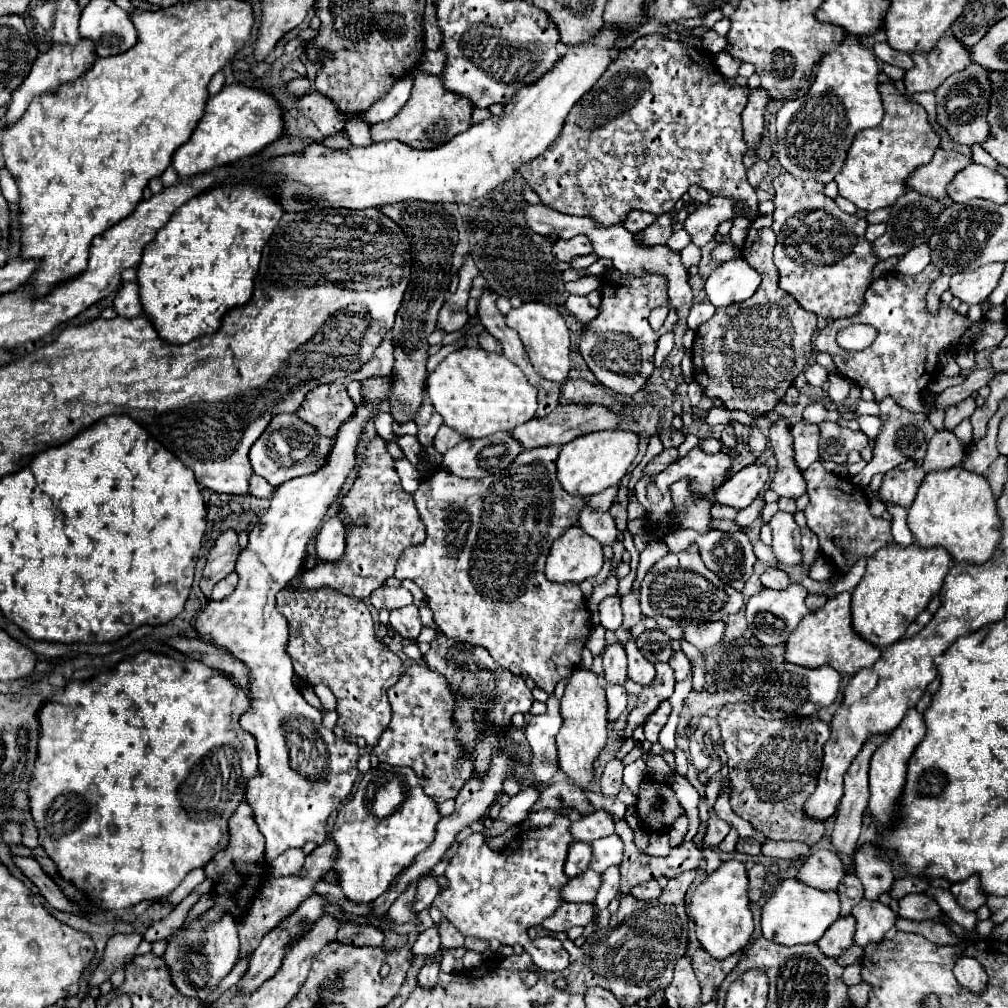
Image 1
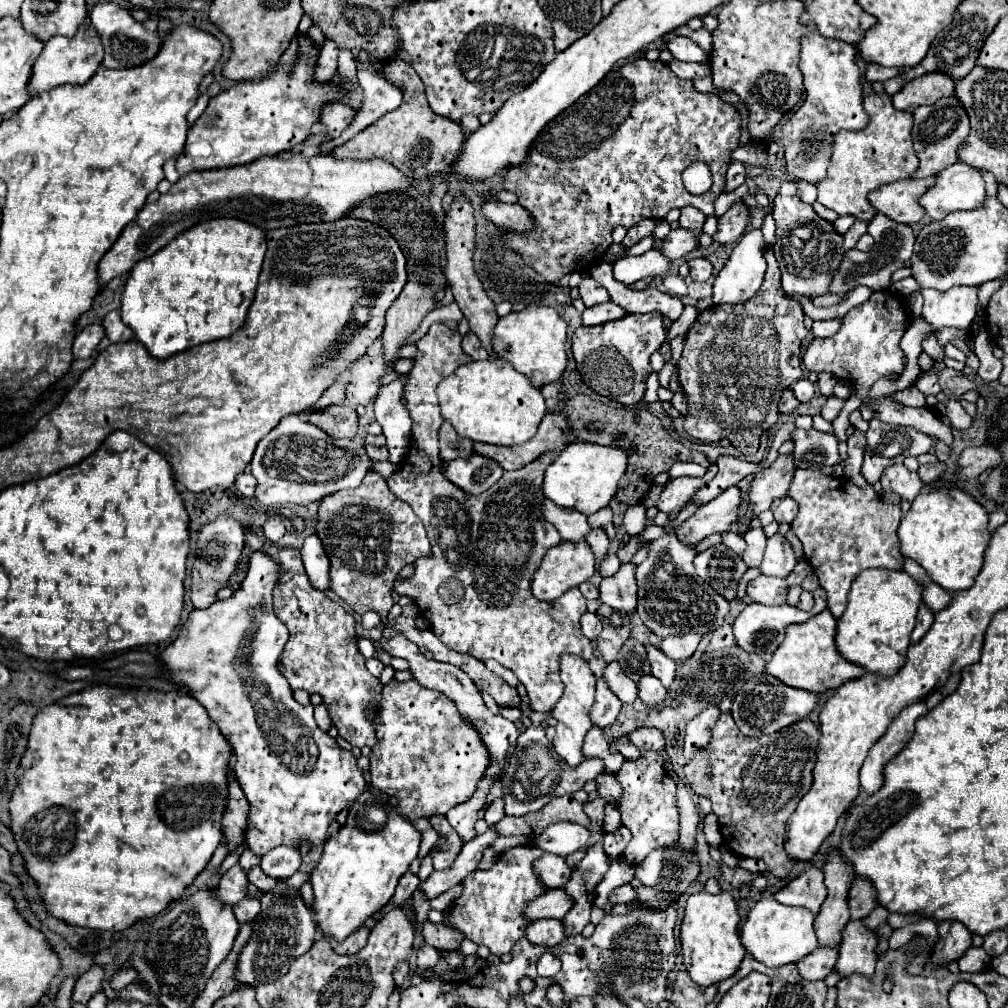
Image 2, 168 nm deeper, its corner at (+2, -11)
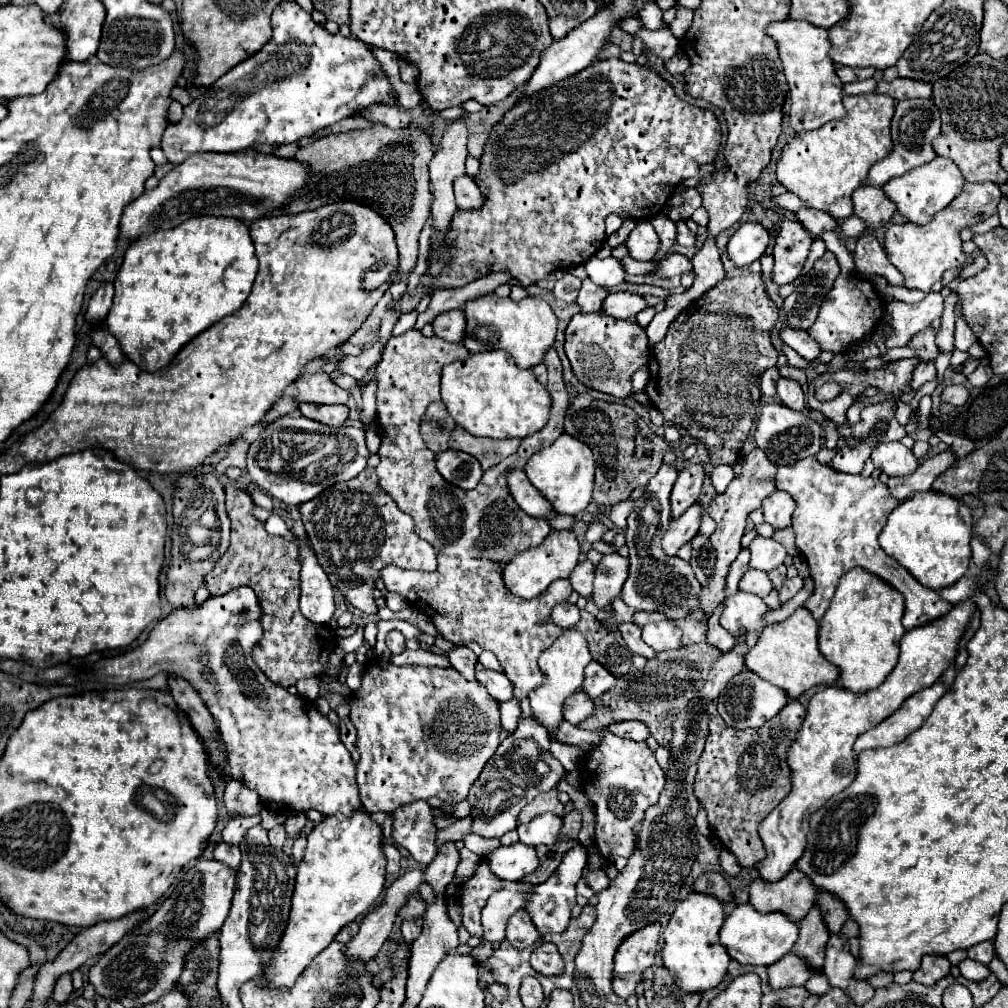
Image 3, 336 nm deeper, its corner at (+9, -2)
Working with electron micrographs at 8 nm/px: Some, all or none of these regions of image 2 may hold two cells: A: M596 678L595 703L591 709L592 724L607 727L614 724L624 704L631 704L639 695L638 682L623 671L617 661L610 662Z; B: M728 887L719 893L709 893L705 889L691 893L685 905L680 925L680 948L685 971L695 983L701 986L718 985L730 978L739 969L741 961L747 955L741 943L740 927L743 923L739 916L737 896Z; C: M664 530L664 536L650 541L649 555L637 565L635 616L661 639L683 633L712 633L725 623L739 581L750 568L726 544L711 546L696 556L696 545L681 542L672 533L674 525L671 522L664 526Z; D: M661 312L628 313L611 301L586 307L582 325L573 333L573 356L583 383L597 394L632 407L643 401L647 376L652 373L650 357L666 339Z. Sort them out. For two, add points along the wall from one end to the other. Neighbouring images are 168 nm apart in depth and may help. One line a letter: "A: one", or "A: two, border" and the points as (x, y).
A: two, border (602, 675), (610, 689), (623, 702)
B: one
C: two, border (696, 556), (693, 559), (696, 573), (729, 601)
D: two, border (628, 313), (624, 313), (617, 319), (597, 325), (582, 325)

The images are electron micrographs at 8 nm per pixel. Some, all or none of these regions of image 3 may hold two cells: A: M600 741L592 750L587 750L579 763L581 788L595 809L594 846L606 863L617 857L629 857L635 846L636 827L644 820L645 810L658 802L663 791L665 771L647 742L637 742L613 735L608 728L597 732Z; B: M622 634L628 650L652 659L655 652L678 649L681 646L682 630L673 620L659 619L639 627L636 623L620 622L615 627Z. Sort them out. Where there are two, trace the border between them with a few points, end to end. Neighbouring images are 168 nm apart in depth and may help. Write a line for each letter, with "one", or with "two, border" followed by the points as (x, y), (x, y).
A: one
B: two, border (641, 628), (641, 638), (655, 651)

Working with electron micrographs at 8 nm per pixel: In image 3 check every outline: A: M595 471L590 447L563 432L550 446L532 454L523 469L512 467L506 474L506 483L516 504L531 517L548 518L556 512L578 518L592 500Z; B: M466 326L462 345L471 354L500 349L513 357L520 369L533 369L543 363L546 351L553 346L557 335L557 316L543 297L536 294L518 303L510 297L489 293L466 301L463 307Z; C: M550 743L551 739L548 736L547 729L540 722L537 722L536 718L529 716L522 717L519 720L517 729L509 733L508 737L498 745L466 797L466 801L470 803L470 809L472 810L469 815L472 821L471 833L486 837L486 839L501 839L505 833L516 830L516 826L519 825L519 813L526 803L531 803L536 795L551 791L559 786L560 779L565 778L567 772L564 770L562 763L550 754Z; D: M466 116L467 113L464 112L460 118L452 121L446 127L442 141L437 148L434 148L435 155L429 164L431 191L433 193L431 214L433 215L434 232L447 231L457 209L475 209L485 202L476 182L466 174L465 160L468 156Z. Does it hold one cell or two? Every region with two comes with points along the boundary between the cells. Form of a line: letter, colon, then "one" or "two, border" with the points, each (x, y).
A: two, border (523, 469), (529, 482), (551, 505), (553, 511)
B: one
C: one
D: two, border (465, 174), (460, 175), (452, 184), (453, 195), (458, 208)

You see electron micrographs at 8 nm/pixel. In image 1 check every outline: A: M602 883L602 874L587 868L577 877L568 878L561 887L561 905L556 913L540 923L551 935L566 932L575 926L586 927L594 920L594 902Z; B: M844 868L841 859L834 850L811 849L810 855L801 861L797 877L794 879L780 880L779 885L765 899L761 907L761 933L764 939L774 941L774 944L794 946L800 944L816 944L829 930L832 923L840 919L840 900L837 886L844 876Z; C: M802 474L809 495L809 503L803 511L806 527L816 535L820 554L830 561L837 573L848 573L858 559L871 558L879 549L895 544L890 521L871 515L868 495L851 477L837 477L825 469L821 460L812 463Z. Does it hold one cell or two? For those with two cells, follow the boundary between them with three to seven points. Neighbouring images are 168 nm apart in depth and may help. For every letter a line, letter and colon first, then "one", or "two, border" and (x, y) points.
A: two, border (562, 902), (590, 902), (593, 904)
B: two, border (796, 877), (810, 887), (821, 890), (836, 890)
C: one

